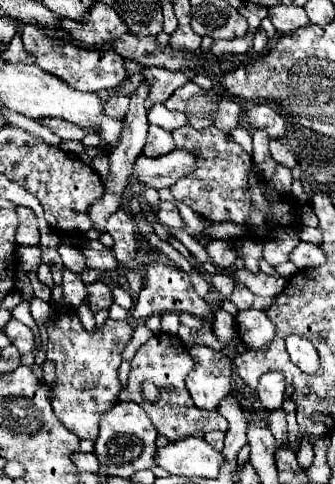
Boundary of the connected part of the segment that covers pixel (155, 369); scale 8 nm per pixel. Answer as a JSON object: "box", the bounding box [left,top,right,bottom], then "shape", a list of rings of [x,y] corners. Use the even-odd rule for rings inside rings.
{"box":[119,335,227,441],"shape":[[[153,335],[145,345],[139,347],[137,355],[131,361],[131,375],[129,375],[129,385],[119,393],[121,401],[133,401],[145,409],[153,425],[161,435],[165,435],[169,441],[177,439],[177,431],[227,431],[227,421],[213,411],[201,411],[191,403],[191,395],[185,387],[185,377],[193,369],[195,361],[187,353],[185,343],[177,335]],[[145,381],[151,381],[159,389],[159,399],[157,401],[147,401],[141,393],[141,385]]]}

